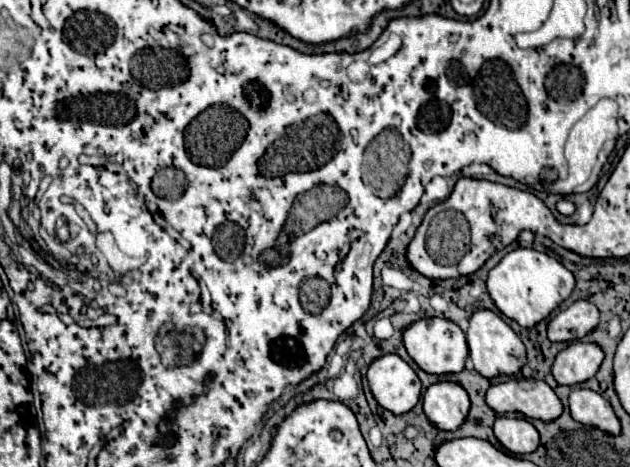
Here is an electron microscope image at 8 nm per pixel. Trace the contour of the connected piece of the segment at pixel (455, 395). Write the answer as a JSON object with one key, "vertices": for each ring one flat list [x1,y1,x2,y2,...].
{"vertices":[[455,382,433,384,423,396,423,412,435,428,455,432,469,414,469,396]]}

